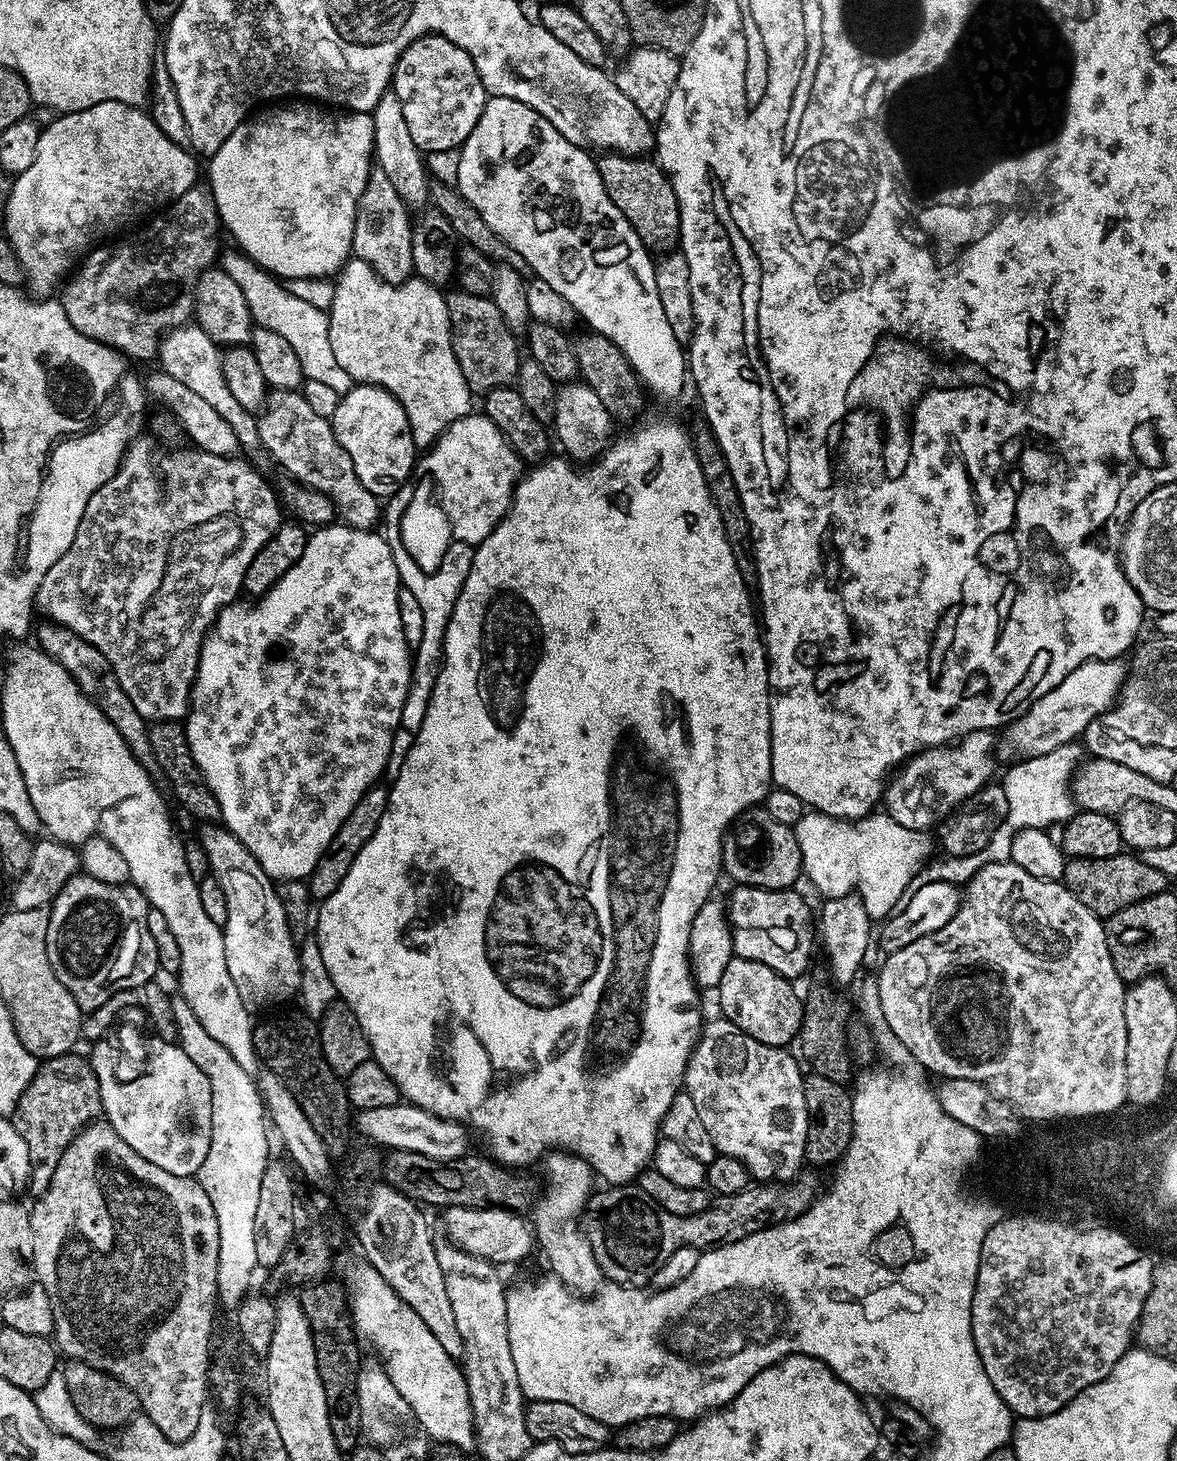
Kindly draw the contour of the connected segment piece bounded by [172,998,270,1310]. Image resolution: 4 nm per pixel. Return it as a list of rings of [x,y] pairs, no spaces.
[[[183,998],[172,1000],[173,1018],[176,1023],[176,1035],[180,1049],[190,1058],[190,1062],[194,1062],[194,1066],[198,1066],[198,1070],[202,1070],[202,1074],[206,1074],[206,1078],[210,1082],[210,1098],[212,1099],[212,1129],[210,1130],[210,1150],[206,1154],[206,1162],[202,1162],[198,1173],[198,1179],[202,1187],[206,1190],[206,1194],[210,1198],[210,1202],[214,1206],[214,1214],[218,1218],[218,1230],[220,1231],[220,1249],[218,1250],[218,1278],[216,1279],[216,1294],[221,1305],[224,1304],[228,1310],[235,1310],[243,1301],[244,1297],[249,1295],[252,1284],[252,1275],[258,1272],[256,1263],[256,1255],[254,1254],[254,1214],[258,1211],[258,1190],[262,1186],[262,1174],[266,1170],[266,1166],[270,1163],[268,1156],[268,1132],[270,1136],[270,1128],[266,1123],[266,1113],[264,1111],[264,1100],[260,1097],[257,1081],[254,1079],[253,1073],[242,1070],[242,1066],[238,1066],[238,1062],[234,1062],[234,1058],[230,1054],[230,1050],[226,1050],[226,1046],[221,1046],[219,1042],[214,1042],[214,1038],[210,1038],[210,1034],[206,1034],[206,1026],[202,1026],[202,1022],[198,1022],[198,1018],[194,1014],[194,1010],[190,1010],[190,1006]]]

